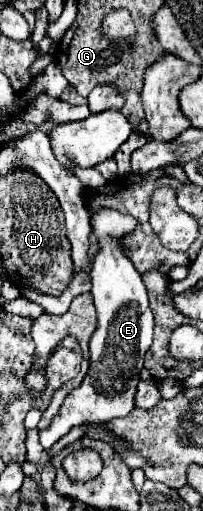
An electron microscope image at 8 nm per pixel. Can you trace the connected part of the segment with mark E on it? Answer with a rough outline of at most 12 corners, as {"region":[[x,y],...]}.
{"region":[[90,210],[98,330],[90,370],[42,446],[126,416],[152,344],[146,286],[122,246],[138,220]]}

